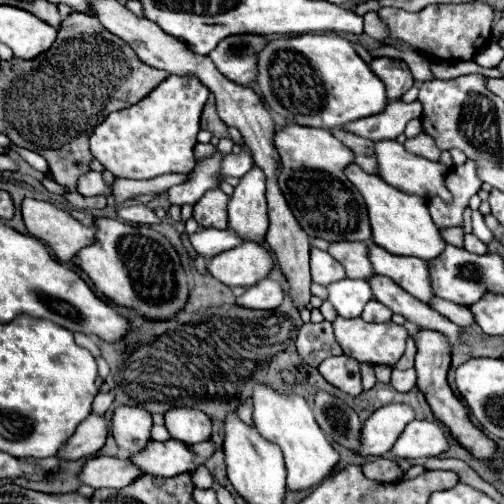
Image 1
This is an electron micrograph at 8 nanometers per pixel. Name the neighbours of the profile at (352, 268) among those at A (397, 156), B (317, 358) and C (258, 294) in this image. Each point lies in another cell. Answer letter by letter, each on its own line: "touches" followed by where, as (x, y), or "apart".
A: apart
B: apart
C: apart

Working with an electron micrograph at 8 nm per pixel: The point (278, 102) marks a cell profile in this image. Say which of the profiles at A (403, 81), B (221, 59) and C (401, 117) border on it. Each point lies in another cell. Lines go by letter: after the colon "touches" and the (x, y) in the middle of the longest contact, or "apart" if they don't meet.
A: touches (380, 80)
B: touches (257, 58)
C: touches (367, 116)

